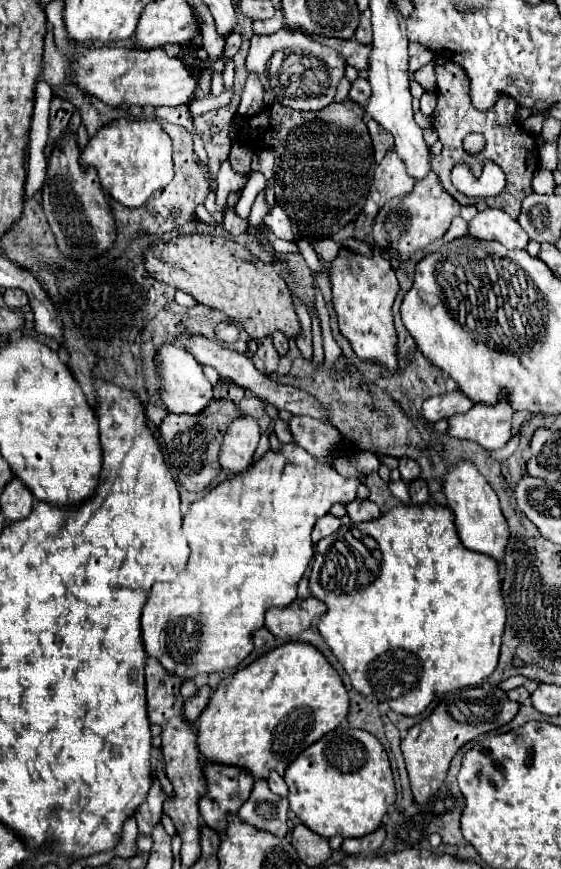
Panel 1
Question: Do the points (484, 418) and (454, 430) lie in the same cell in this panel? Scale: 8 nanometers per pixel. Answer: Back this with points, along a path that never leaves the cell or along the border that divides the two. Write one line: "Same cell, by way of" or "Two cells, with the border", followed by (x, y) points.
Same cell, by way of (470, 421)

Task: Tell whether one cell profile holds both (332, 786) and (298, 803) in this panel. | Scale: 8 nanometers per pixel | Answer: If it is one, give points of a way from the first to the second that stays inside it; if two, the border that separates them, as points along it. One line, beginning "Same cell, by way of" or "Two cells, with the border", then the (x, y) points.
Same cell, by way of (297, 802)

